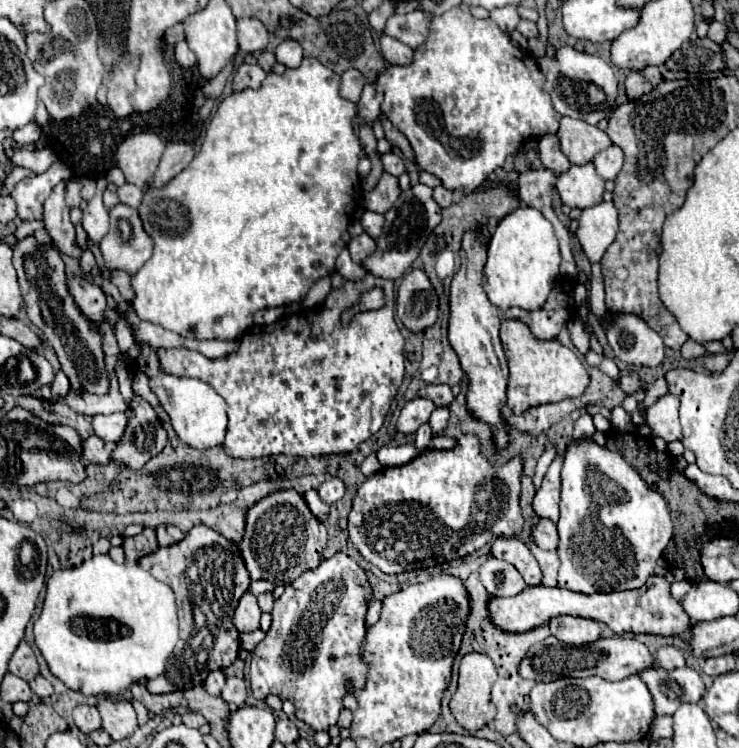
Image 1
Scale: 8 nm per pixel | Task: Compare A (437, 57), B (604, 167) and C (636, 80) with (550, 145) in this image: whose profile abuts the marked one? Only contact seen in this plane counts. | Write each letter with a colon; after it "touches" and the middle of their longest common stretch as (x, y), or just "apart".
A: touches (545, 134)
B: apart
C: apart

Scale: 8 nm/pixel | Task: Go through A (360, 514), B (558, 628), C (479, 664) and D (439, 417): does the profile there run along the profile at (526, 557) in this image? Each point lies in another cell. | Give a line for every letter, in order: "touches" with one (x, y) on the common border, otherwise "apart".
A: touches (505, 536)
B: apart
C: apart
D: apart

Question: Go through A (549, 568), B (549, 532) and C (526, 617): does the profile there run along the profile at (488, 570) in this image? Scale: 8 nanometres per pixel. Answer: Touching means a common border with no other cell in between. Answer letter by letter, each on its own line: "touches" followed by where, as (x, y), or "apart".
A: apart
B: apart
C: touches (509, 596)

